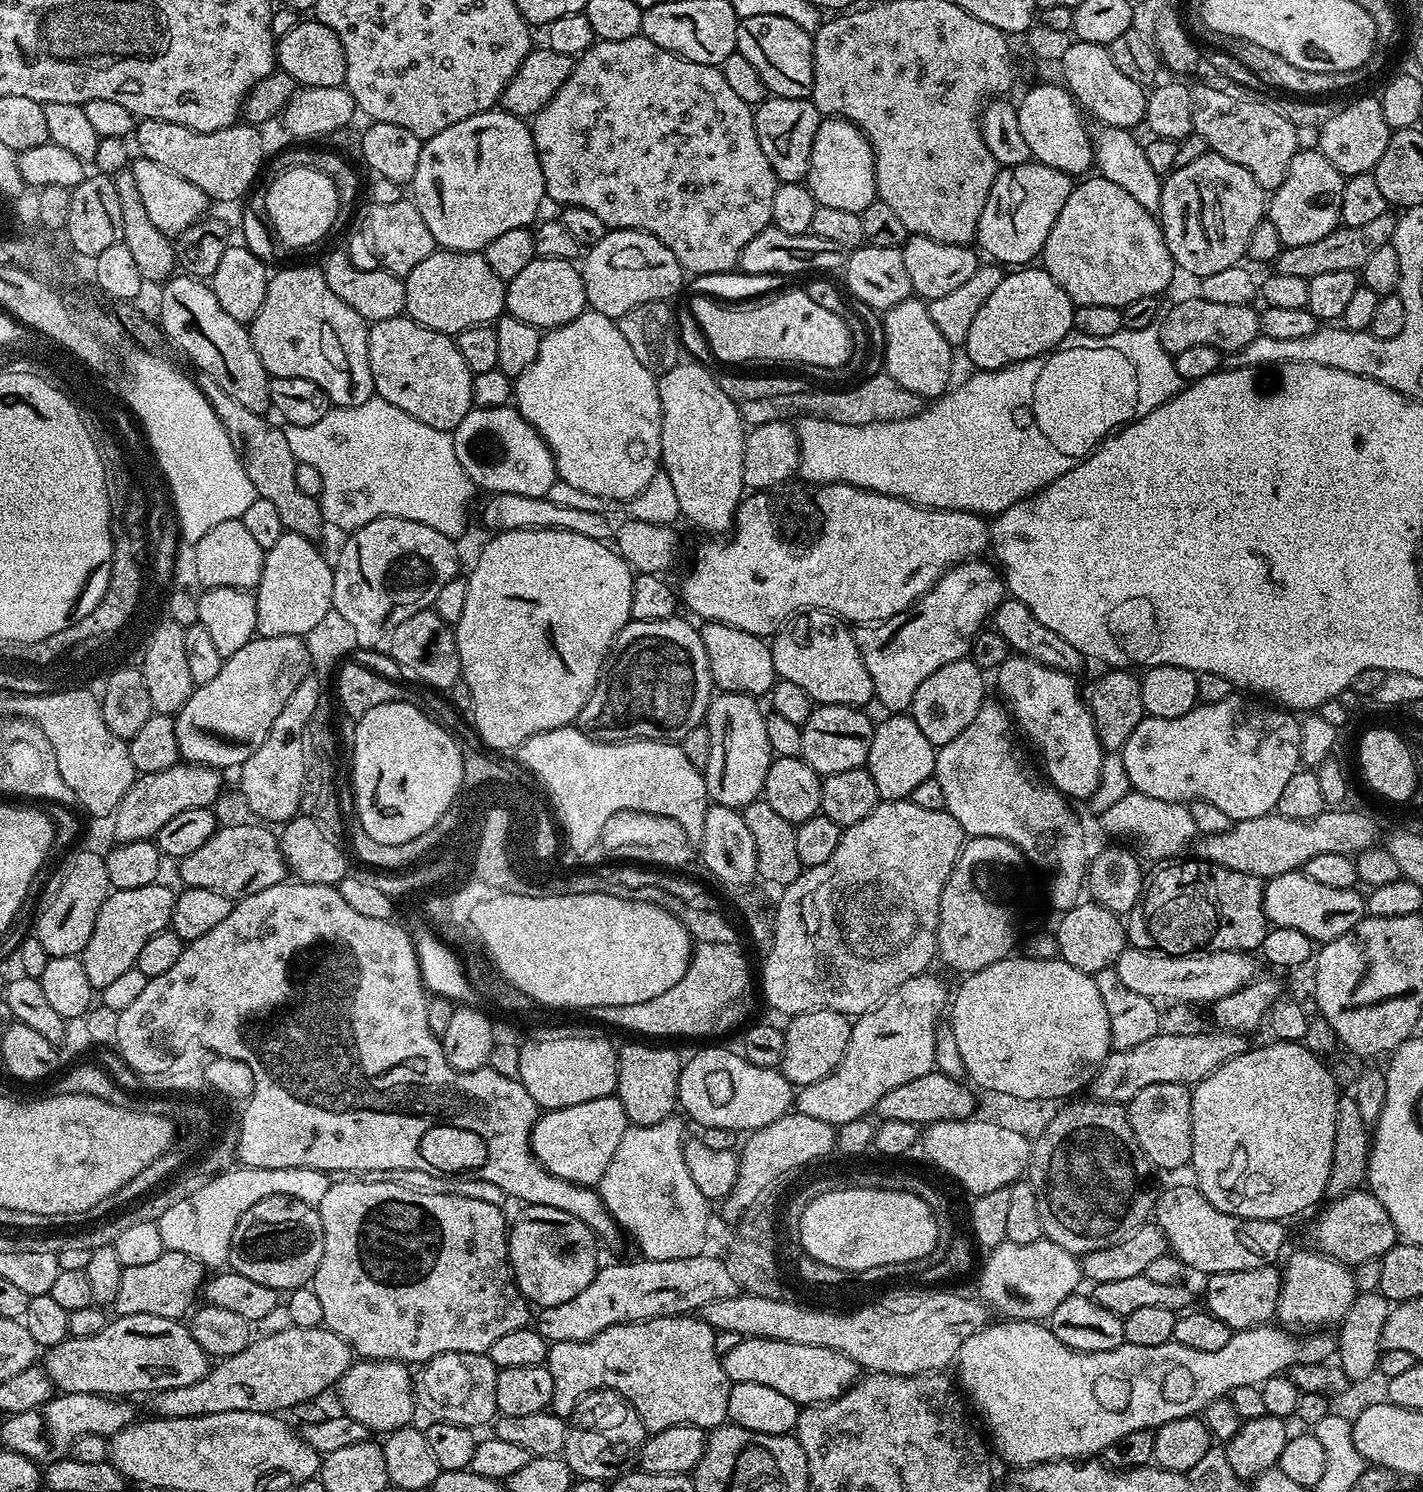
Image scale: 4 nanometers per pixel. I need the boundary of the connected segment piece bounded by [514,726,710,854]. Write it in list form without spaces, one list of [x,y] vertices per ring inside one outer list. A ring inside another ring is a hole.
[[[569,726],[546,730],[542,734],[526,738],[526,742],[515,749],[514,756],[536,775],[535,783],[546,797],[563,839],[568,839],[569,846],[576,854],[580,854],[598,840],[602,826],[610,815],[619,811],[642,811],[662,815],[678,822],[692,841],[698,842],[702,838],[702,830],[706,826],[706,810],[710,803],[706,782],[703,771],[696,768],[690,758],[686,758],[679,743],[639,739],[616,740],[612,744],[605,744],[596,741],[579,727]]]

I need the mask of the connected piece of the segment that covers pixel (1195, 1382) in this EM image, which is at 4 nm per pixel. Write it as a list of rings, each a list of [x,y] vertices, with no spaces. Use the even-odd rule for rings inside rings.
[[[1005,1319],[1000,1323],[1004,1324],[992,1322],[989,1323],[987,1328],[970,1334],[970,1338],[966,1338],[966,1342],[962,1342],[954,1364],[955,1367],[960,1367],[958,1384],[962,1389],[963,1395],[969,1401],[972,1399],[976,1403],[976,1408],[980,1411],[980,1416],[984,1419],[985,1426],[988,1427],[986,1436],[994,1449],[995,1455],[997,1452],[1008,1464],[1020,1464],[1019,1467],[1021,1469],[1030,1468],[1034,1464],[1047,1464],[1049,1460],[1095,1457],[1097,1454],[1103,1453],[1104,1449],[1110,1447],[1114,1442],[1126,1438],[1126,1434],[1155,1430],[1166,1422],[1174,1422],[1178,1418],[1186,1418],[1187,1416],[1203,1413],[1204,1407],[1210,1402],[1225,1399],[1238,1386],[1259,1386],[1265,1384],[1271,1376],[1287,1373],[1288,1369],[1295,1364],[1323,1364],[1331,1361],[1337,1355],[1336,1342],[1331,1335],[1328,1337],[1324,1336],[1328,1334],[1293,1334],[1289,1329],[1277,1326],[1272,1322],[1260,1324],[1256,1328],[1247,1328],[1241,1332],[1233,1331],[1230,1342],[1226,1342],[1226,1346],[1222,1346],[1222,1350],[1210,1350],[1209,1352],[1190,1350],[1190,1346],[1182,1346],[1175,1342],[1156,1346],[1136,1346],[1125,1342],[1122,1346],[1118,1346],[1114,1350],[1106,1350],[1105,1352],[1076,1352],[1070,1346],[1058,1342],[1058,1338],[1054,1338],[1051,1327],[1045,1326],[1043,1323],[1035,1320],[1009,1319]]]

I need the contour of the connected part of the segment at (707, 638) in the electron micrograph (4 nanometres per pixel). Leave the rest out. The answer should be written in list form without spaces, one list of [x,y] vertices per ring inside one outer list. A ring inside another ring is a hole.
[[[713,620],[701,623],[699,629],[702,646],[706,646],[706,658],[710,662],[712,683],[720,692],[741,692],[757,698],[767,697],[771,693],[778,677],[772,650],[765,637]]]

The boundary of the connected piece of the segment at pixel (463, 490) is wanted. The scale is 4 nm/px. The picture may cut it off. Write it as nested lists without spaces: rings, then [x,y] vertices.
[[[373,394],[366,402],[362,402],[362,406],[329,407],[322,422],[314,422],[313,426],[287,425],[284,428],[284,433],[286,434],[286,442],[289,443],[290,452],[294,454],[297,463],[313,466],[321,475],[322,490],[318,499],[323,518],[331,527],[333,524],[334,527],[341,528],[344,534],[351,534],[356,529],[374,522],[380,516],[393,516],[394,518],[417,520],[422,522],[422,526],[431,526],[433,530],[438,530],[438,534],[446,534],[453,538],[460,538],[460,535],[463,534],[464,527],[468,524],[468,503],[471,502],[472,495],[477,495],[478,489],[466,474],[466,470],[462,470],[462,462],[458,462],[458,453],[454,450],[452,432],[434,430],[434,426],[426,426],[426,422],[418,422],[418,418],[406,414],[406,410],[398,410],[398,406],[394,406],[382,399],[381,396]]]

